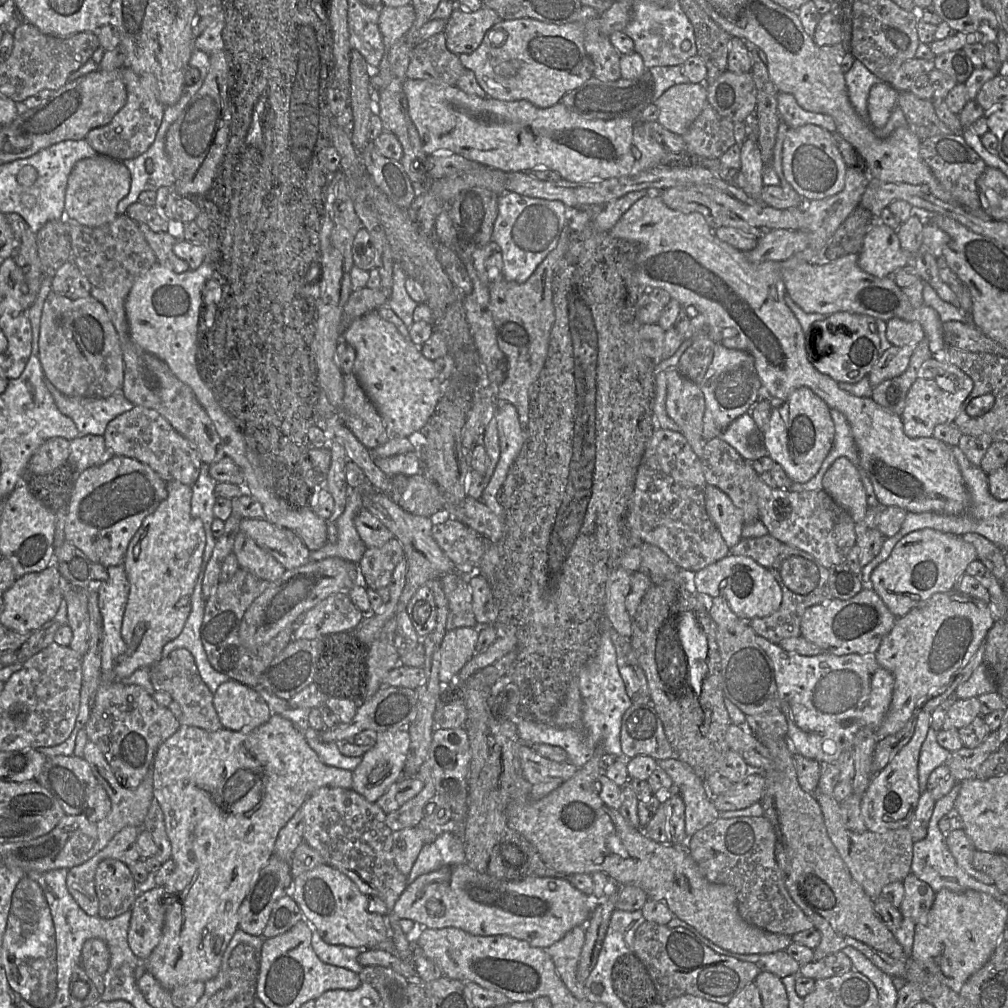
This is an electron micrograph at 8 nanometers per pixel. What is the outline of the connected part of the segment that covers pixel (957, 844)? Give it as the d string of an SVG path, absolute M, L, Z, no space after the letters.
M964 829L950 831L946 835L947 847L957 864L975 880L986 885L993 884L994 882L989 875L980 872L973 867L972 859L976 849Z

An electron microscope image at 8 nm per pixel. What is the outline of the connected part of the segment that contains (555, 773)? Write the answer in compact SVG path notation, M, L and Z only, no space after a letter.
M522 744L519 758L524 778L531 784L537 784L553 778L569 780L578 770L570 762L556 762L541 756L532 746Z

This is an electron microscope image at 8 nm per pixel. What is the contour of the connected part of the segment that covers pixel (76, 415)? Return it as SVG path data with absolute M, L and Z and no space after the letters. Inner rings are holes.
M45 376L44 382L59 411L75 423L78 436L103 436L110 421L134 407L125 398L123 391L117 391L106 398L71 397L61 393Z

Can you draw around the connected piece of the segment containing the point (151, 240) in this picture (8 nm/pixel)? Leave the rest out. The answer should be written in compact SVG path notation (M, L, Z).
M138 224L139 229L145 237L149 247L153 251L157 263L170 268L175 273L183 273L190 269L188 263L177 257L173 252L173 246L181 239L179 228L167 232L155 232L145 224Z

